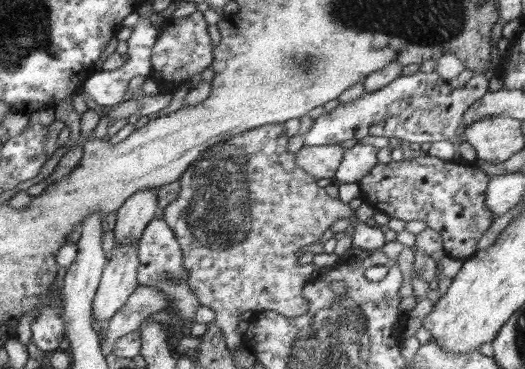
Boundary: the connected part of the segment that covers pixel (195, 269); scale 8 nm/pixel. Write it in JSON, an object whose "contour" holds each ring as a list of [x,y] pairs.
{"contour":[[[284,124],[265,125],[254,129],[254,139],[218,142],[206,148],[181,175],[178,197],[164,208],[163,220],[174,230],[181,242],[185,265],[189,271],[187,281],[202,305],[215,311],[213,322],[223,333],[227,348],[232,351],[243,344],[242,335],[236,330],[243,313],[255,314],[274,311],[283,317],[300,317],[309,311],[309,299],[303,294],[312,280],[313,262],[300,265],[300,249],[318,239],[338,219],[350,219],[354,228],[354,246],[368,251],[380,250],[386,243],[379,228],[358,222],[355,212],[340,199],[331,198],[316,185],[316,176],[298,165],[297,155],[288,151],[290,137],[284,133]]]}

